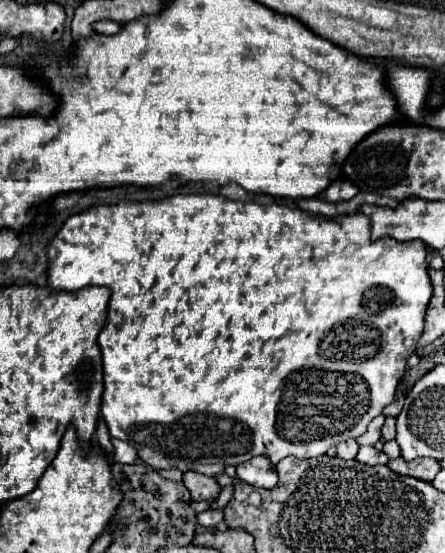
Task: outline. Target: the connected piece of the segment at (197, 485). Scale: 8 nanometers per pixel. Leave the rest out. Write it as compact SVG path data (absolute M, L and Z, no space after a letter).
M187 472L183 476L183 484L191 492L191 500L195 500L195 502L201 502L201 500L213 502L221 494L221 486L217 484L217 480L213 476Z

